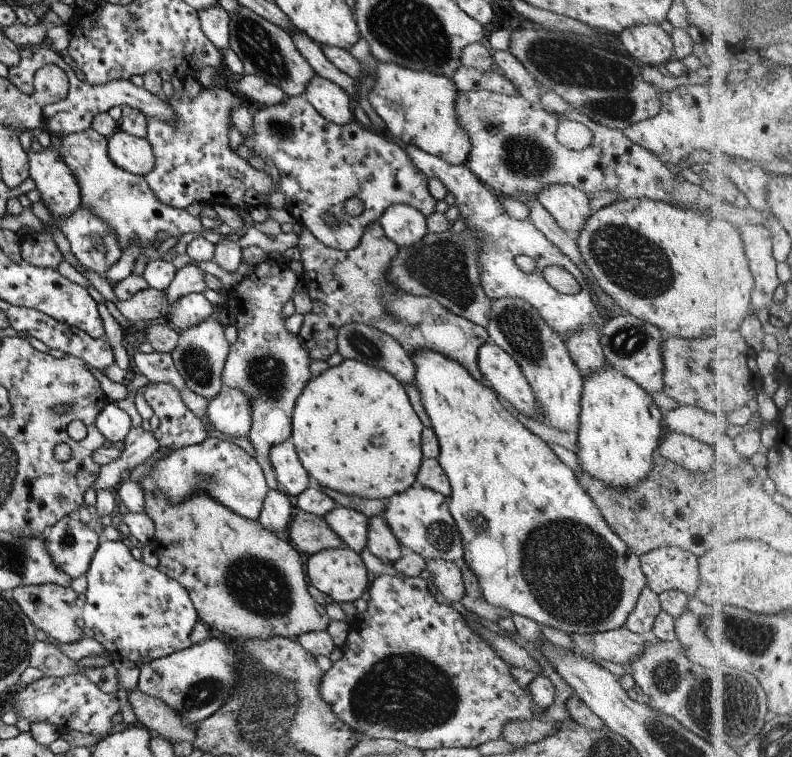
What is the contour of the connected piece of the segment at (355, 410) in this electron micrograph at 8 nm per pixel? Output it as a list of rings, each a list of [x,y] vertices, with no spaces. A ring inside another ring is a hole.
[[[343,359],[305,383],[294,402],[290,437],[303,468],[317,484],[346,495],[385,500],[415,482],[422,459],[422,428],[403,385],[392,374],[360,360]]]

